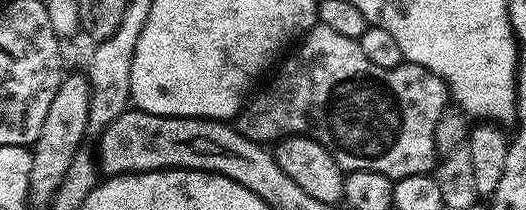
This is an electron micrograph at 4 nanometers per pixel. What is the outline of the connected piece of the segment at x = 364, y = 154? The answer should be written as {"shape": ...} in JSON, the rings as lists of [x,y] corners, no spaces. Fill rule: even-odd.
{"shape":[[[322,25],[312,27],[306,35],[302,36],[301,42],[295,49],[296,51],[291,56],[288,54],[282,60],[282,63],[284,62],[283,68],[272,77],[271,84],[264,91],[256,90],[244,103],[243,110],[235,116],[233,126],[242,135],[249,137],[249,141],[264,145],[274,144],[280,139],[286,139],[289,135],[310,136],[329,152],[333,157],[333,161],[337,161],[337,165],[342,167],[344,172],[372,171],[373,173],[385,173],[390,179],[398,181],[405,177],[425,175],[436,170],[437,156],[435,154],[435,142],[433,141],[433,129],[437,129],[437,117],[441,117],[441,113],[449,106],[449,92],[447,86],[441,81],[441,77],[429,73],[429,69],[425,69],[421,65],[406,61],[397,64],[393,69],[381,69],[381,65],[373,65],[373,61],[369,61],[369,57],[365,57],[365,53],[361,53],[361,45],[357,39],[350,39],[341,33],[335,32],[334,29]]]}

